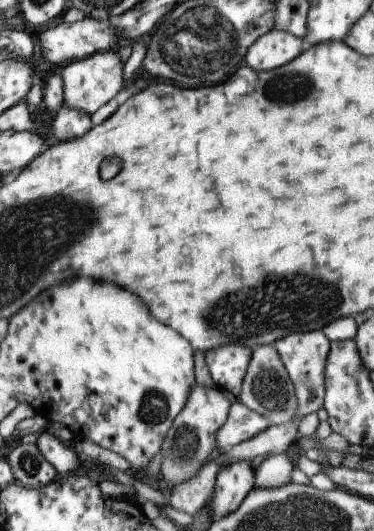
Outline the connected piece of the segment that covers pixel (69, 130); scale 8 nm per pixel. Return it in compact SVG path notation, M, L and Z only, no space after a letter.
M61 107L56 114L56 118L52 123L49 137L54 136L58 141L72 141L78 137L84 137L85 133L90 131L92 123L88 113L76 111L76 109L68 109Z

